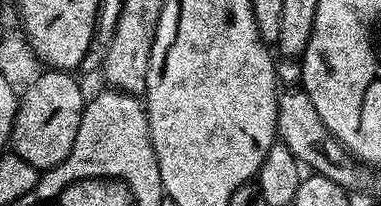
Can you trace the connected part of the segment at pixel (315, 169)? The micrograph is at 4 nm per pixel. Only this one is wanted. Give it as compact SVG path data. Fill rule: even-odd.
M294 86L280 93L277 97L277 135L280 143L295 154L298 164L304 166L310 173L331 178L340 188L353 190L360 182L361 176L357 173L358 161L350 156L349 151L329 133L327 126L319 118L315 106L311 106L311 98L304 88Z

